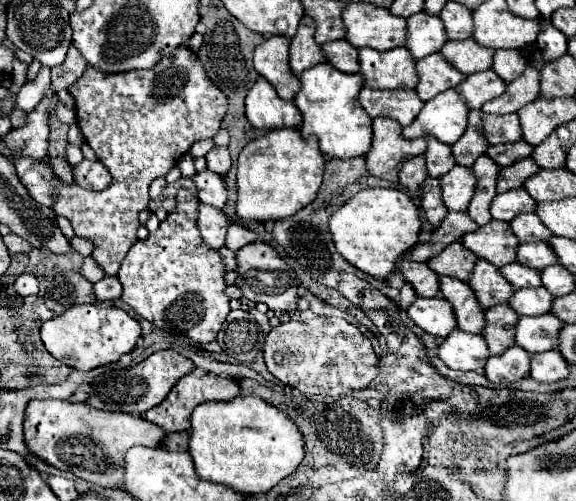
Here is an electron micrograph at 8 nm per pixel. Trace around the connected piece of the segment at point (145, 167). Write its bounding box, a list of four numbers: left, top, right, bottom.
[53,47,227,277]

